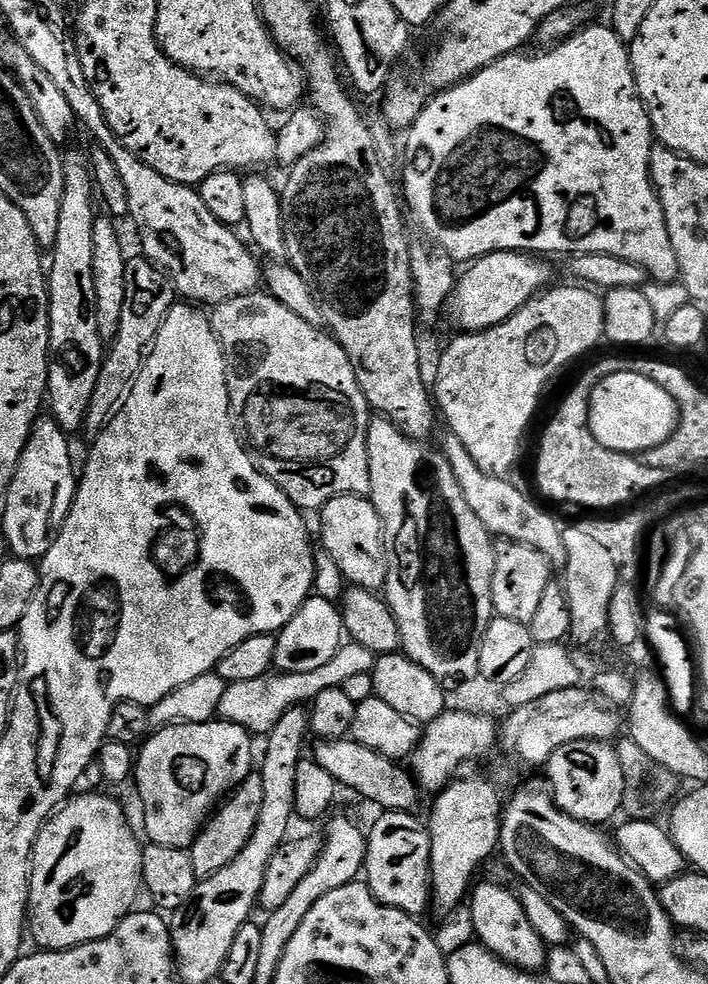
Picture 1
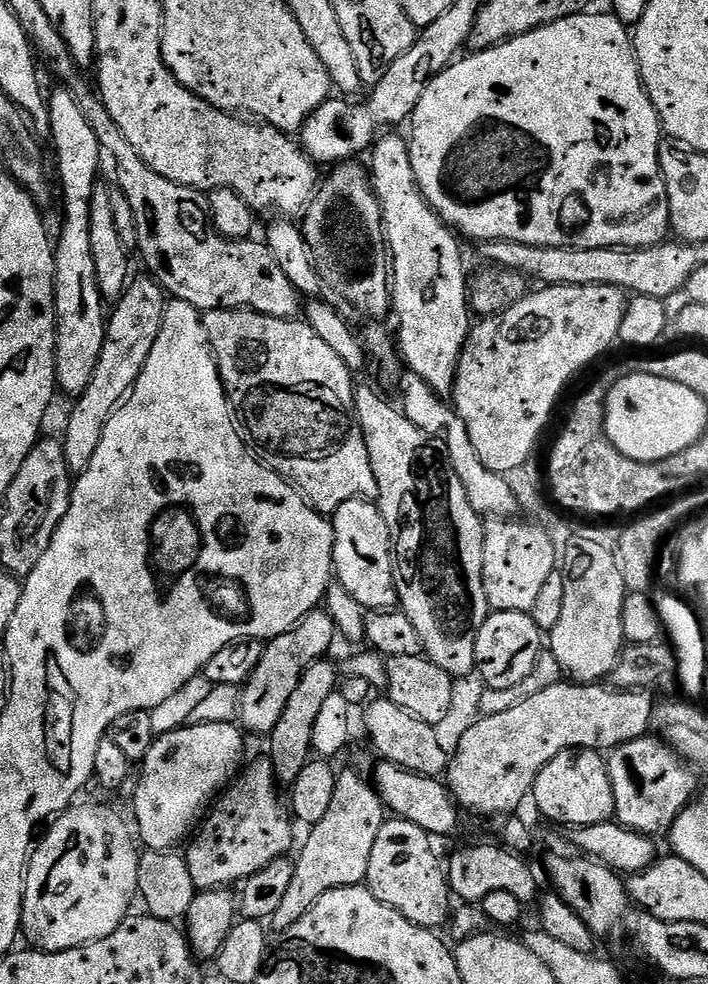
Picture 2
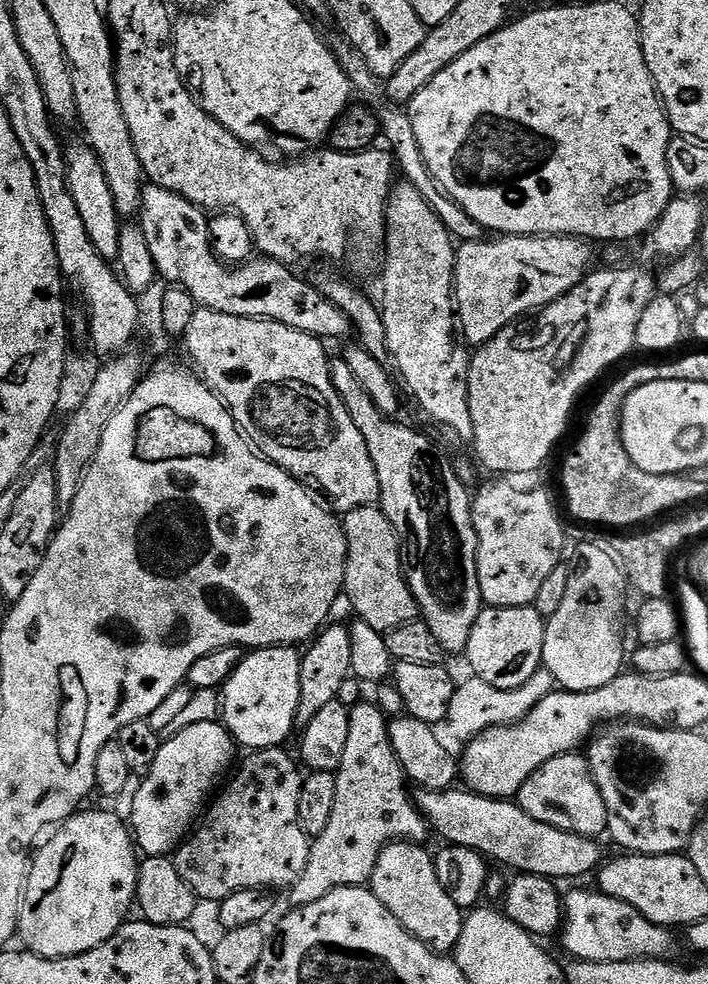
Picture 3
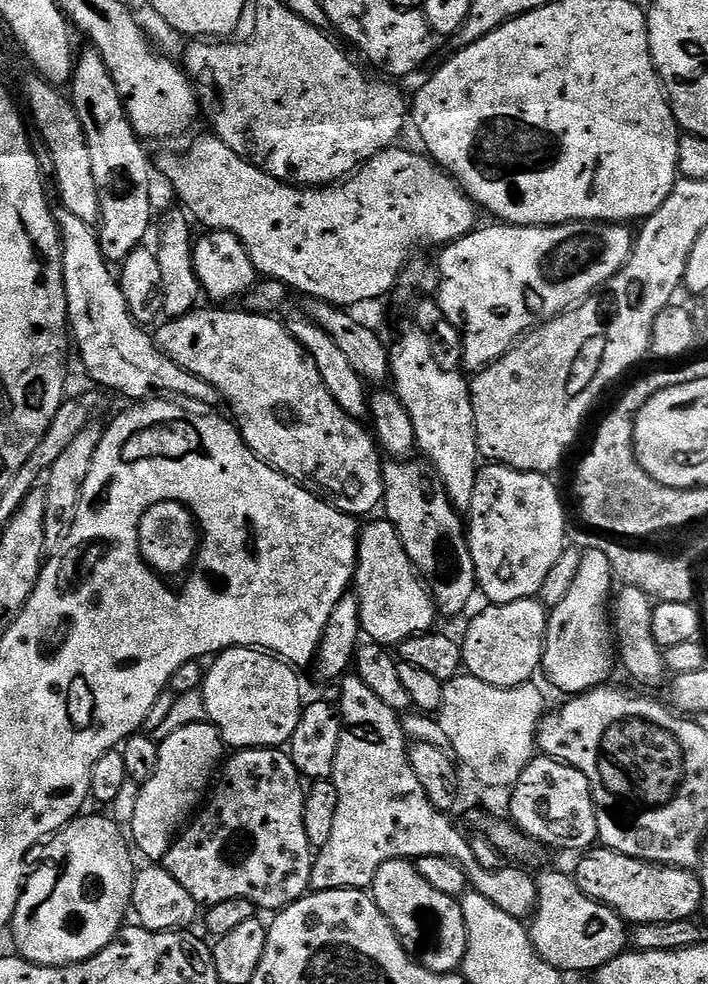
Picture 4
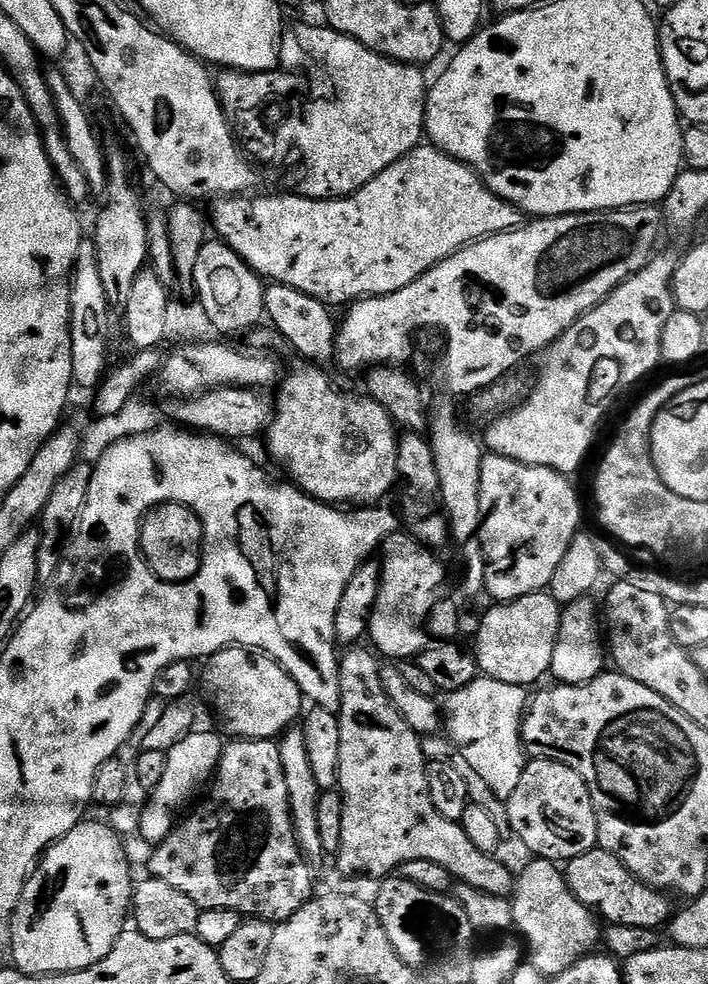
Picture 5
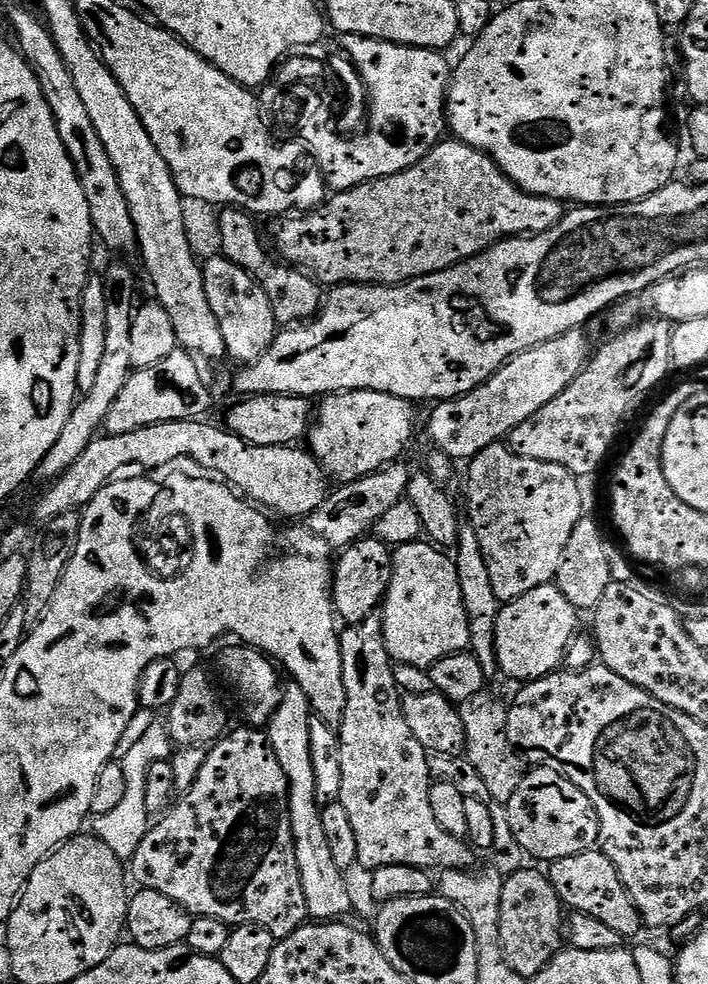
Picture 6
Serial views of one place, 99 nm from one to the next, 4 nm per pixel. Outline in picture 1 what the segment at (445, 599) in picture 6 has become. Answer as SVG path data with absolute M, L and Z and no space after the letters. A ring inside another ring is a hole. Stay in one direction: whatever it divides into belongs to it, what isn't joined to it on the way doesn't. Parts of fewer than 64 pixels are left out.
M336 496L319 509L318 516L323 551L334 558L345 581L354 588L383 589L386 571L384 530L371 499L362 496Z

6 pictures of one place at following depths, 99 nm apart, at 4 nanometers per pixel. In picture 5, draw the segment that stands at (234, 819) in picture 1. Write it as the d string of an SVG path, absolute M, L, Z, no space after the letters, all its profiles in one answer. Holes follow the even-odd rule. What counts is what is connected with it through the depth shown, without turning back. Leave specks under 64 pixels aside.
M233 739L225 743L210 791L199 804L197 812L189 811L172 833L151 849L152 857L148 860L151 879L182 890L202 910L234 910L241 917L268 920L273 926L290 919L304 903L313 899L313 867L304 859L294 838L286 776L282 774L280 745L276 740Z

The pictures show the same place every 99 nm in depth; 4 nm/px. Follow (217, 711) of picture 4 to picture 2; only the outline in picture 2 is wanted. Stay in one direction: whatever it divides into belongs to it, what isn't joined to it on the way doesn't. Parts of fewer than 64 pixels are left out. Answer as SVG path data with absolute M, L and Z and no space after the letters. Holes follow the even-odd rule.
M317 610L294 625L286 634L267 641L262 662L258 662L254 674L239 693L238 720L239 716L241 720L239 723L249 733L252 731L271 734L274 726L278 726L278 718L282 718L282 710L286 710L286 702L290 702L290 694L294 694L304 671L316 660L325 659L335 640L338 640L336 623L328 617L327 611Z

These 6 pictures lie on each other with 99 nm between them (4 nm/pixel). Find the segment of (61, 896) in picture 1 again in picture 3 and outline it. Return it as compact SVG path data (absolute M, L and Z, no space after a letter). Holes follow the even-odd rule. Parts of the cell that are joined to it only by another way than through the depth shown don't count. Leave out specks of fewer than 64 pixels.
M77 811L76 815L69 820L63 821L55 829L56 832L44 845L40 848L40 853L36 856L36 861L29 867L26 872L24 881L24 894L20 897L20 922L18 925L18 940L21 940L23 947L27 951L33 952L35 956L44 956L48 960L56 960L60 956L77 956L86 950L94 950L94 946L98 946L102 942L106 942L106 938L110 938L116 933L122 925L129 919L130 913L133 911L134 901L136 899L136 873L138 871L138 849L134 843L134 837L130 831L129 825L125 823L121 817L117 816L115 811L108 812L84 812Z

